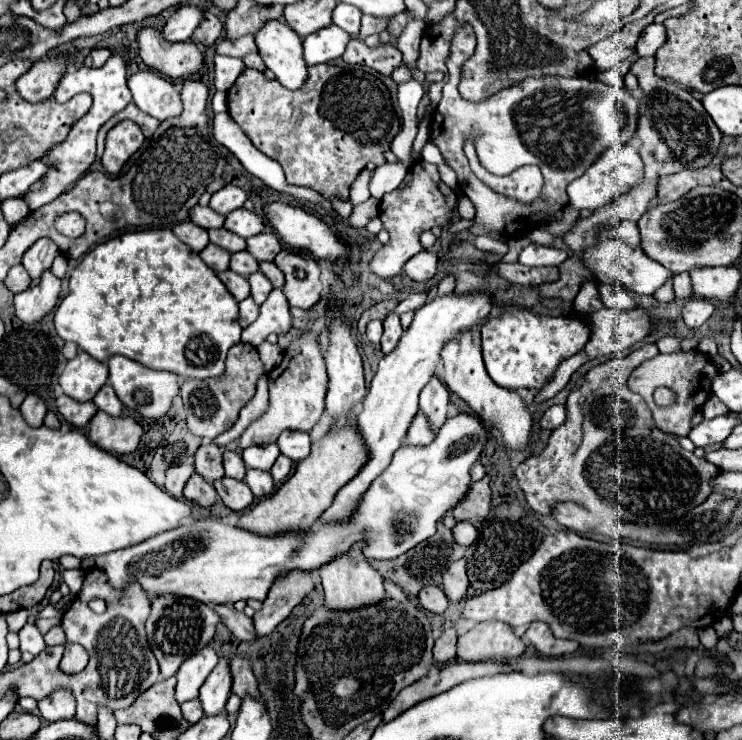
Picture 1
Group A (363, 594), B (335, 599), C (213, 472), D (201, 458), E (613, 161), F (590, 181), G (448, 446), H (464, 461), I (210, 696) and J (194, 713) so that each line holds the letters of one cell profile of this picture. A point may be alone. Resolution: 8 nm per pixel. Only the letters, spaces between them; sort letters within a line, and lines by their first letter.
A B
C D
E F
G H
I
J

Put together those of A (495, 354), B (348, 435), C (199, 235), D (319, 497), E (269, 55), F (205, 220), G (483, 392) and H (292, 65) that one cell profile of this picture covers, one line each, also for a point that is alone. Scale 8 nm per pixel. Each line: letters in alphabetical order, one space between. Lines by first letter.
A
B D
C
E H
F
G

